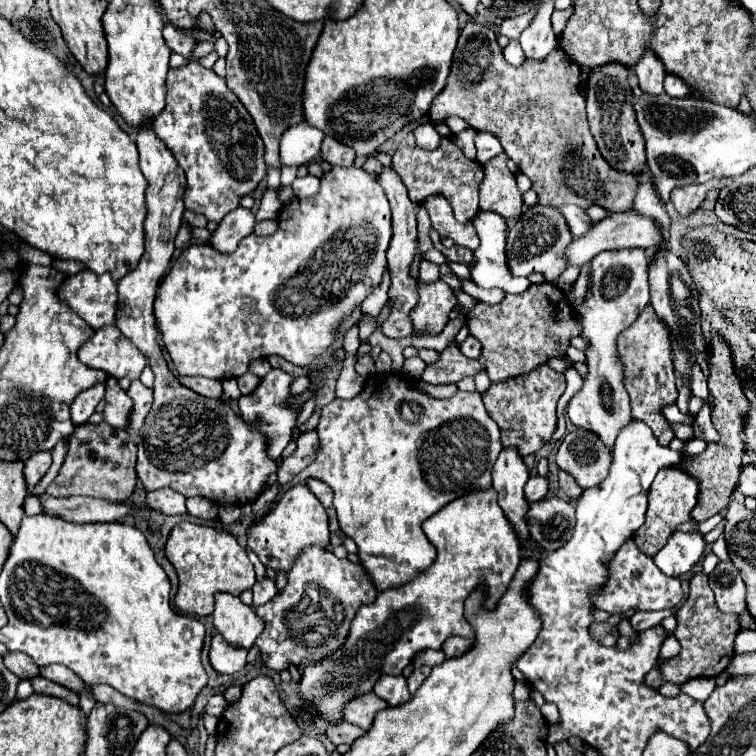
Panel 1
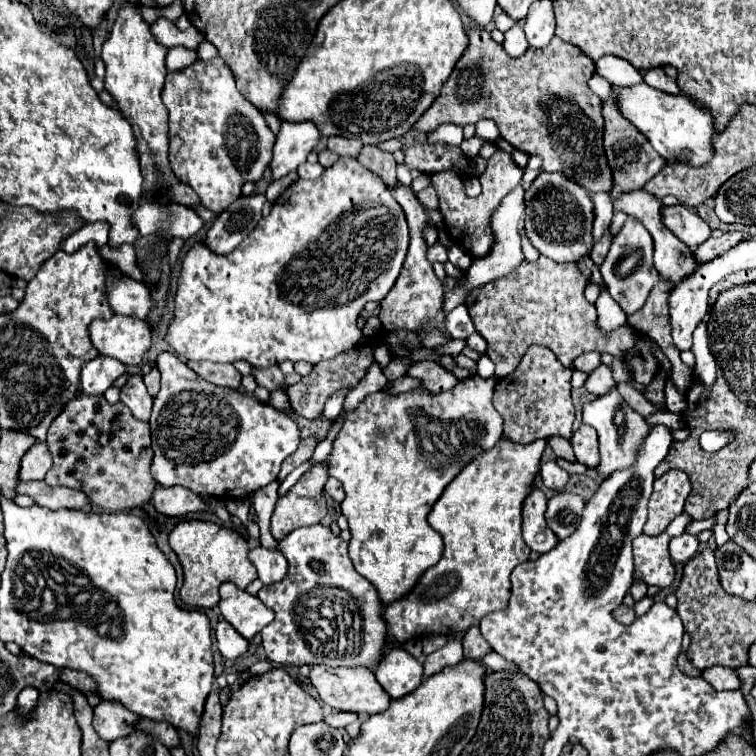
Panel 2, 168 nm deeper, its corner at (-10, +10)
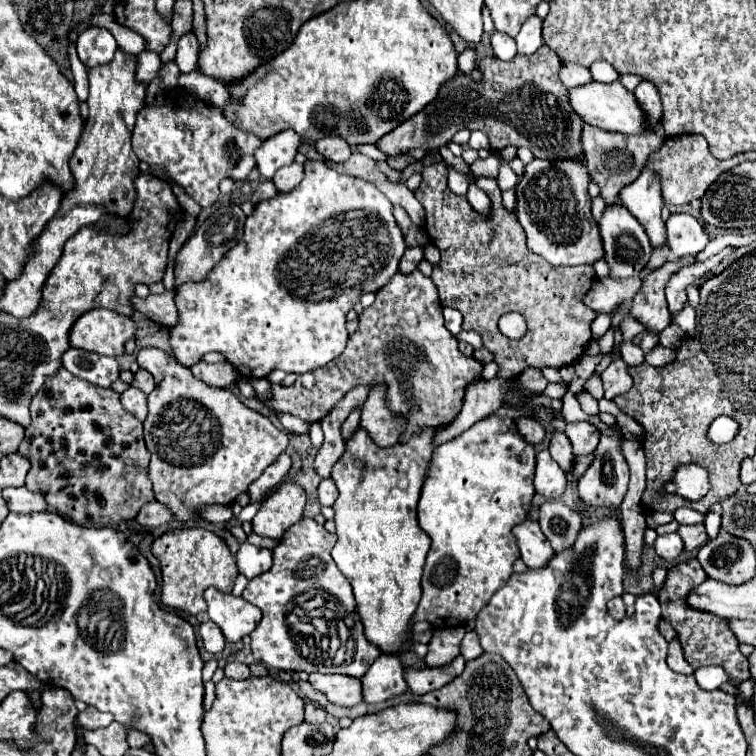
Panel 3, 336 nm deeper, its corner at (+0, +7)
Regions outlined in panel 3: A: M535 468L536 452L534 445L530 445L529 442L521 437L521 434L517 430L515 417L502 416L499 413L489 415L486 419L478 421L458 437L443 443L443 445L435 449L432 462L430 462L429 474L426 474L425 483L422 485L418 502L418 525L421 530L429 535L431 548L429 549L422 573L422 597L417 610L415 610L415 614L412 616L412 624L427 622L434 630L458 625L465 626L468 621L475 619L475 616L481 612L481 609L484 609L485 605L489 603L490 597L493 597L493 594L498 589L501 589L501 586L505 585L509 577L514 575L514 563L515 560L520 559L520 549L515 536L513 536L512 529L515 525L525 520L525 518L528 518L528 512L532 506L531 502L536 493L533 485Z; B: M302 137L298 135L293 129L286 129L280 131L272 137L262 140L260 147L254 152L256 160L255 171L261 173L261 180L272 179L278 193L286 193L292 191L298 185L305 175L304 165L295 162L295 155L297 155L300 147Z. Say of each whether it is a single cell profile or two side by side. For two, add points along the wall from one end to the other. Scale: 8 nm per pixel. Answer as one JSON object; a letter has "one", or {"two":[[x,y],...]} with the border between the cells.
{"A":"one","B":{"two":[[294,162],[282,166],[272,178]]}}

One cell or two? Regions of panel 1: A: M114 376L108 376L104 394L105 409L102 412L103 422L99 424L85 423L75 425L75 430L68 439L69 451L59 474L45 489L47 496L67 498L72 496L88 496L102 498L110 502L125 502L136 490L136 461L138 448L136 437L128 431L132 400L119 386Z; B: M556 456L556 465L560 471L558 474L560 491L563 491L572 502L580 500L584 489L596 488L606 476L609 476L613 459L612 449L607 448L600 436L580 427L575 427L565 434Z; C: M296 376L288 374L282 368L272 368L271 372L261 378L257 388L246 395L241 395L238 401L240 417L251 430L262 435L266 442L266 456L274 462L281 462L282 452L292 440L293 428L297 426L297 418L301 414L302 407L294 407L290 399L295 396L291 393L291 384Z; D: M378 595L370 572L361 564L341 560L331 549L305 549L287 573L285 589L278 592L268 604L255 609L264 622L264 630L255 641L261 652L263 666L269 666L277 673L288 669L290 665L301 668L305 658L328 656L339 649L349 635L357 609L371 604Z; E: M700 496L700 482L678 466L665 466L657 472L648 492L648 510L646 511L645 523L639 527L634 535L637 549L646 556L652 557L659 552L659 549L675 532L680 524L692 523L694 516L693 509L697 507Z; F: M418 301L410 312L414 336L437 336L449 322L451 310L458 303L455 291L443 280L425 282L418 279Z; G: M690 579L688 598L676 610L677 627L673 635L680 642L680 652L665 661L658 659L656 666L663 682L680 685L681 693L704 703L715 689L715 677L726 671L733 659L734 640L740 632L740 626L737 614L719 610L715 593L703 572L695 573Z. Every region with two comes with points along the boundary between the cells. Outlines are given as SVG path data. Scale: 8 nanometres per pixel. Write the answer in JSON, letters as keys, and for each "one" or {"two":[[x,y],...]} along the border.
{"A":{"two":[[103,421],[112,427],[127,429]]},"B":{"two":[[560,471],[566,471],[583,489]]},"C":"one","D":"one","E":"one","F":"one","G":{"two":[[714,678],[708,676],[693,677],[680,685]]}}

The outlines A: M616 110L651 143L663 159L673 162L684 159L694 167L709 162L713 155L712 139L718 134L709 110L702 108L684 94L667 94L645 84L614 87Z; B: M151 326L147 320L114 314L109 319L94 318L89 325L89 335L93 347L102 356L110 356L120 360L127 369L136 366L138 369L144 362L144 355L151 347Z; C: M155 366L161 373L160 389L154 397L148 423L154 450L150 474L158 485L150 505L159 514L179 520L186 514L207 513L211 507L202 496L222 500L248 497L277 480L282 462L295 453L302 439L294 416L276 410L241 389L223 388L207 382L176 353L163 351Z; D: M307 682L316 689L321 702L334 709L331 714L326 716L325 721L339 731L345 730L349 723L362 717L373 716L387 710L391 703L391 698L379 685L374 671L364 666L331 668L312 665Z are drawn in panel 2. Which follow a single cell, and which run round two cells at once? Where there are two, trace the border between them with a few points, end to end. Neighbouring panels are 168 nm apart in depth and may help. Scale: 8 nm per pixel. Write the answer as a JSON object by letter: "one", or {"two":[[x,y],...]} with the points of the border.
{"A":"one","B":"one","C":{"two":[[158,485],[182,485],[201,496]]},"D":{"two":[[334,711],[350,711],[362,716]]}}

